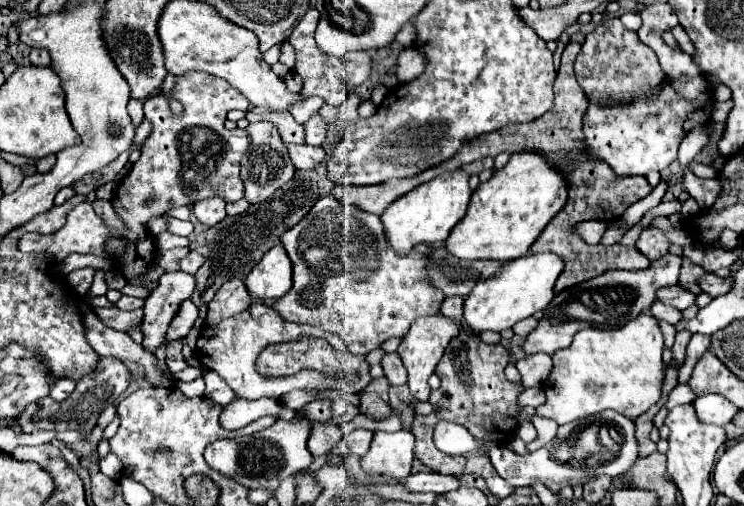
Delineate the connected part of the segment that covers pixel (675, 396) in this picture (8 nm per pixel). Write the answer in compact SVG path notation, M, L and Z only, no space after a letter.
M688 383L677 384L677 386L672 390L669 395L668 401L665 404L666 408L672 409L678 405L691 403L696 399L696 394L687 385Z

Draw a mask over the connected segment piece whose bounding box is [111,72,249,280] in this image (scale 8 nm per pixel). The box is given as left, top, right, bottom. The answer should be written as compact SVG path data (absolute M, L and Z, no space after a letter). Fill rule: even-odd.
M185 72L175 78L171 96L155 94L145 100L145 118L153 130L141 146L141 156L121 180L113 196L113 208L129 228L125 254L117 256L119 270L127 280L145 272L153 262L153 238L147 232L147 222L153 216L163 216L175 206L193 206L211 196L221 196L227 202L243 198L245 186L239 174L241 156L249 148L247 134L229 134L223 126L229 110L247 110L249 102L229 82L203 72ZM179 100L185 108L181 118L171 116L169 102ZM203 166L215 166L203 178Z

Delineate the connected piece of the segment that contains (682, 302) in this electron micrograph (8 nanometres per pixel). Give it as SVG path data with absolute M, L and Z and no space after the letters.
M679 284L667 286L667 288L659 290L659 294L657 294L657 300L665 302L665 304L671 304L671 306L675 306L675 308L679 308L679 310L685 310L685 308L689 308L691 304L695 304L695 298L697 298L697 294L693 294L691 290L683 288L683 286L679 286Z

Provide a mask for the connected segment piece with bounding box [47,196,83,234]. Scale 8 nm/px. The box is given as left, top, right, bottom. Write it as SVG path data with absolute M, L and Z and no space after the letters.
M73 196L73 198L71 198L71 200L67 200L65 204L55 206L55 208L47 214L47 234L53 234L53 232L57 232L59 228L63 228L67 212L69 212L71 208L75 208L81 200L83 200L81 196Z

